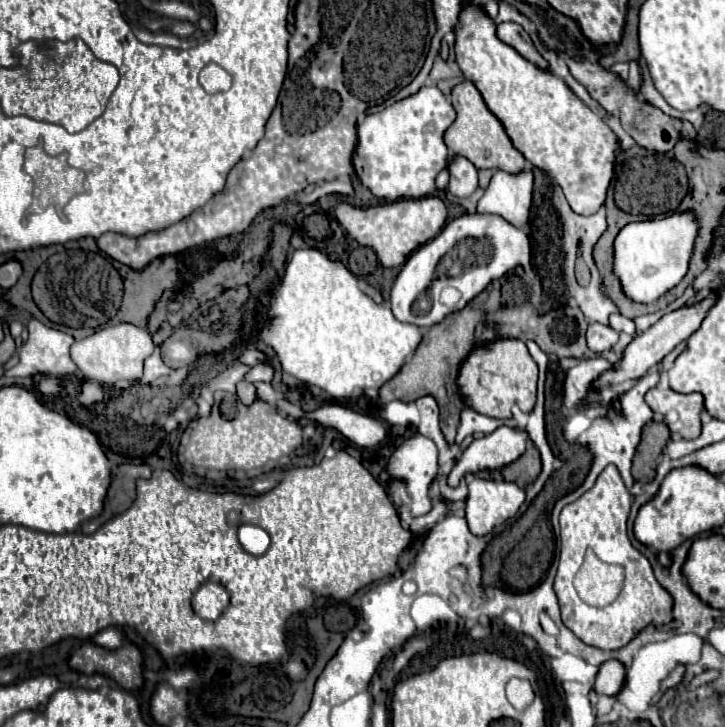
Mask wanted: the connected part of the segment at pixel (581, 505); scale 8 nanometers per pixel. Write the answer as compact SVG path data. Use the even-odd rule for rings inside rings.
M608 465L602 475L596 479L594 487L588 489L582 497L578 497L574 503L568 503L560 513L560 537L562 537L562 551L560 551L560 565L554 581L554 591L560 601L562 609L562 623L586 645L598 647L598 649L620 649L624 647L634 635L638 635L652 618L658 621L663 616L671 613L673 599L670 593L656 581L652 567L648 559L632 547L628 539L628 513L630 513L632 495L624 487L624 481L614 465ZM588 547L596 547L596 555L600 559L606 559L608 563L622 565L626 571L624 585L616 601L608 607L590 607L586 605L574 585L574 573L580 567L582 551Z

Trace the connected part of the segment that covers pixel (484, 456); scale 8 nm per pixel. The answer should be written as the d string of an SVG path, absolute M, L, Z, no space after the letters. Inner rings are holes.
M498 427L494 433L474 439L474 443L462 453L454 469L448 475L448 483L456 487L466 473L476 473L484 467L498 469L516 461L526 451L526 431Z

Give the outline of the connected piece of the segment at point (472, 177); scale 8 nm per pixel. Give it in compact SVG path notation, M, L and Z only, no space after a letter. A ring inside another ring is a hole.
M452 153L446 167L450 167L448 191L456 197L468 197L478 187L478 169L462 155Z

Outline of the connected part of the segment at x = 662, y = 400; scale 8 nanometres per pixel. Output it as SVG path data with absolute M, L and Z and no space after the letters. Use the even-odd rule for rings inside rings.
M654 387L644 395L654 413L662 415L662 421L672 433L682 439L696 439L700 435L700 413L704 409L704 397L700 393L676 393L672 389Z

